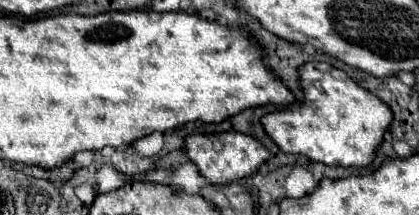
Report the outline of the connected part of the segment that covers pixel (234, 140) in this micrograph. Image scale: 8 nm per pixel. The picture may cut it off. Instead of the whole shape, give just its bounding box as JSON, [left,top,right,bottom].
[186,132,270,184]

